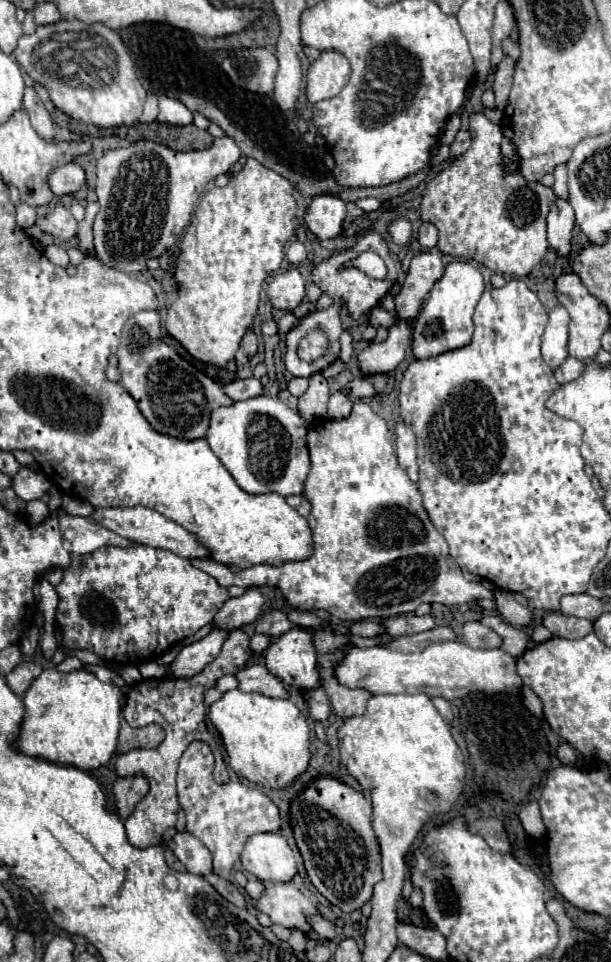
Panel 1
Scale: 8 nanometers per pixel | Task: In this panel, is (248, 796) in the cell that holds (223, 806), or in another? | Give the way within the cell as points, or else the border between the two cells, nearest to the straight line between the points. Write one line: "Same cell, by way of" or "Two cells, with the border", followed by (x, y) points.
Same cell, by way of (245, 801)

